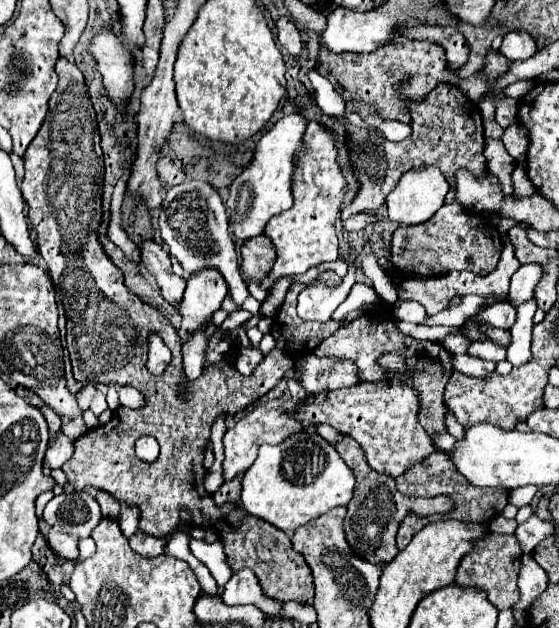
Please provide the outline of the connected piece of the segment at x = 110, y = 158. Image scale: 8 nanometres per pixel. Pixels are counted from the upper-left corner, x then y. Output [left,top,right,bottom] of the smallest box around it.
[20,59,312,603]

